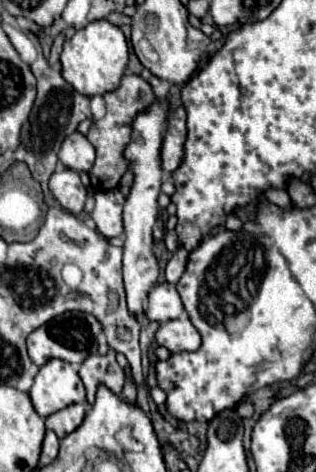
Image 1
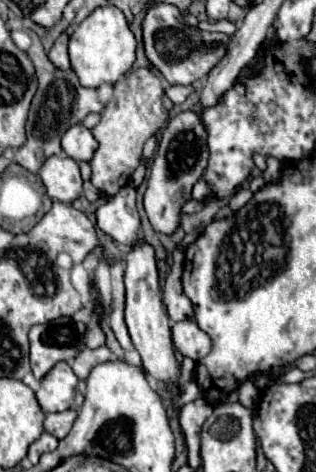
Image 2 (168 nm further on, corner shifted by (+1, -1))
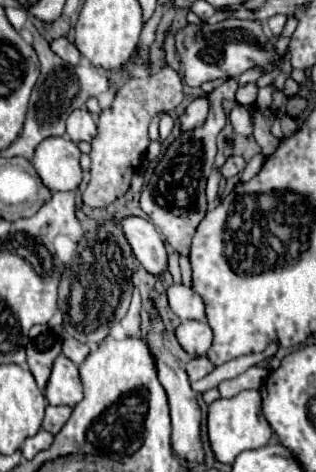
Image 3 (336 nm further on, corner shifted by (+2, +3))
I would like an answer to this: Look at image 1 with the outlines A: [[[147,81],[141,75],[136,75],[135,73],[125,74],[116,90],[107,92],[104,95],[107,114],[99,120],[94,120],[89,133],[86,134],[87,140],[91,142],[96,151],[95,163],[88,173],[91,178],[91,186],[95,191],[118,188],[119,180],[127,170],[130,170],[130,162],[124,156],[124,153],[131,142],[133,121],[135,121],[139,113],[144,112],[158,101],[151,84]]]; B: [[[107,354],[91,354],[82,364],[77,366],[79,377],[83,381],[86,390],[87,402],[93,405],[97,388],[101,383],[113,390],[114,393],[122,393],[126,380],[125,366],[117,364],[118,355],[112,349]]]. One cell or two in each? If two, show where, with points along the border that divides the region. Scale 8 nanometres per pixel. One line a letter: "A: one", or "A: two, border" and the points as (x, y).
A: one
B: one

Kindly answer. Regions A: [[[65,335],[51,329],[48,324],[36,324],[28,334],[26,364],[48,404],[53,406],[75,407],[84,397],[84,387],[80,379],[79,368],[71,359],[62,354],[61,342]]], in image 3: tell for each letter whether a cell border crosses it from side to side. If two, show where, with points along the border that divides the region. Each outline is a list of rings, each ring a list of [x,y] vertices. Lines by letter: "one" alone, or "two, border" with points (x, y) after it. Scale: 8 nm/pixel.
A: two, border (61, 354), (51, 365), (51, 371), (44, 391)

